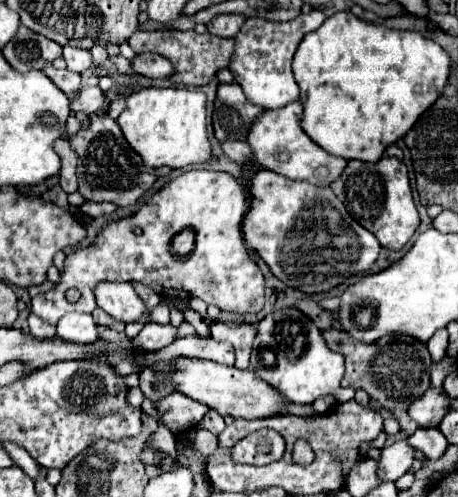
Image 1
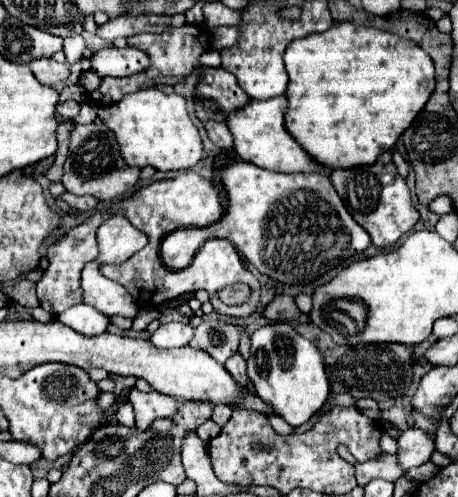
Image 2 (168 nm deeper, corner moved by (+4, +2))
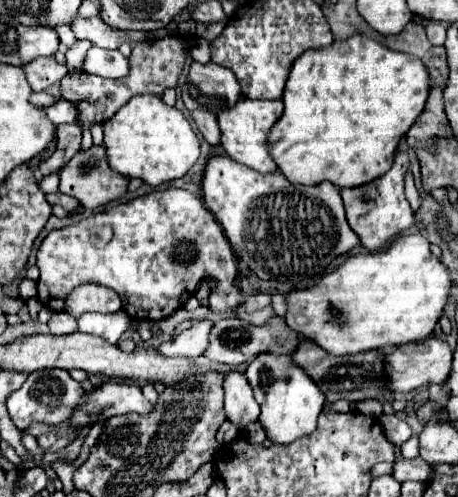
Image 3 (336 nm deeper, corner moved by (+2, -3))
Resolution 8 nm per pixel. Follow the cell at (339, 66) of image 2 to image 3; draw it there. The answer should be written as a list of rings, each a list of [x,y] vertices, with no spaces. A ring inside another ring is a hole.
[[[353,35],[345,41],[335,41],[333,45],[325,47],[325,49],[309,49],[291,67],[287,87],[283,91],[283,105],[285,105],[283,115],[273,125],[273,131],[269,131],[269,153],[271,153],[273,161],[277,163],[279,171],[293,183],[319,185],[321,181],[329,181],[341,189],[365,185],[365,183],[369,183],[369,181],[373,181],[373,179],[377,179],[389,171],[389,167],[393,165],[393,157],[395,157],[395,149],[399,145],[399,139],[409,131],[409,125],[413,125],[417,121],[419,113],[425,107],[427,95],[429,95],[429,73],[417,57],[407,55],[407,53],[399,53],[399,51],[391,51],[391,49],[383,47],[381,43],[377,43],[365,35]]]

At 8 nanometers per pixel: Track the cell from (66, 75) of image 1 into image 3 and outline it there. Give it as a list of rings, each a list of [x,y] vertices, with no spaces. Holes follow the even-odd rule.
[[[53,57],[33,59],[29,65],[23,67],[23,71],[33,91],[45,91],[49,85],[59,83],[67,75],[67,67],[57,63]]]

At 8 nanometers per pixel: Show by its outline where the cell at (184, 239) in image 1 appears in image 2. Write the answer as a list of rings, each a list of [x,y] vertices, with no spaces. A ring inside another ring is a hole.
[[[233,162],[221,172],[227,196],[229,196],[229,208],[225,216],[209,226],[209,228],[183,228],[175,230],[169,236],[165,236],[161,244],[161,258],[171,270],[181,270],[187,264],[191,264],[193,254],[201,248],[201,244],[209,238],[227,238],[235,244],[235,248],[251,262],[261,274],[267,274],[283,284],[311,284],[319,280],[329,270],[341,266],[347,258],[365,252],[371,246],[369,234],[351,218],[345,204],[337,196],[335,188],[331,186],[331,180],[327,172],[319,174],[281,174],[271,172],[265,168],[259,168],[251,162]]]

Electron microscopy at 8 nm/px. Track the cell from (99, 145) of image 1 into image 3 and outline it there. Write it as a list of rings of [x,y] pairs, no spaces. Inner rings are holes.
[[[91,147],[85,153],[77,153],[67,165],[65,169],[61,169],[61,183],[59,183],[59,191],[65,195],[75,197],[83,207],[87,209],[97,209],[121,195],[125,195],[127,191],[127,183],[129,179],[111,171],[109,163],[107,163],[107,155],[105,155],[105,147]]]

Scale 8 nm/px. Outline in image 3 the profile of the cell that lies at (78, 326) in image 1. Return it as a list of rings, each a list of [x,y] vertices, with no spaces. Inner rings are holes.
[[[119,311],[119,313],[109,313],[109,315],[101,315],[101,313],[85,313],[77,319],[79,323],[79,331],[81,333],[89,333],[89,335],[97,335],[103,337],[109,343],[117,343],[119,337],[123,335],[123,331],[129,329],[131,319],[127,317],[127,313]]]

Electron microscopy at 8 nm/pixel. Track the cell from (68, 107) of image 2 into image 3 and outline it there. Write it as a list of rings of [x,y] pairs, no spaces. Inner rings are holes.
[[[55,101],[53,105],[47,107],[39,107],[41,111],[45,111],[45,115],[49,117],[49,121],[53,125],[63,125],[63,123],[75,123],[77,121],[77,109],[69,103],[69,101]]]

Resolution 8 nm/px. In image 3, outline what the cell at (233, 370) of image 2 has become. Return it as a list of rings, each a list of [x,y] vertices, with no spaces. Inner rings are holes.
[[[231,371],[225,375],[225,413],[231,423],[245,427],[259,417],[259,405],[253,397],[251,385],[243,373]]]

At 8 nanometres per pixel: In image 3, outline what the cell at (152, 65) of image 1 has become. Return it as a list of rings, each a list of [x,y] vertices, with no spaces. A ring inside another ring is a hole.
[[[91,47],[83,59],[83,71],[107,79],[119,79],[129,73],[129,61],[119,51]]]

